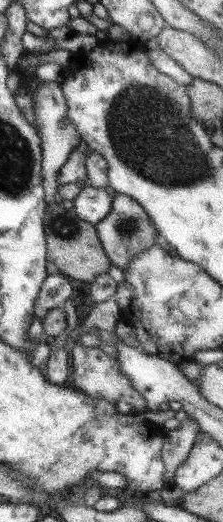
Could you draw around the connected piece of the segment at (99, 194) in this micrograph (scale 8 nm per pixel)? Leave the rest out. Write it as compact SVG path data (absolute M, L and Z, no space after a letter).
M84 184L82 191L73 199L72 211L82 221L96 225L112 210L112 197L105 189L98 189Z

